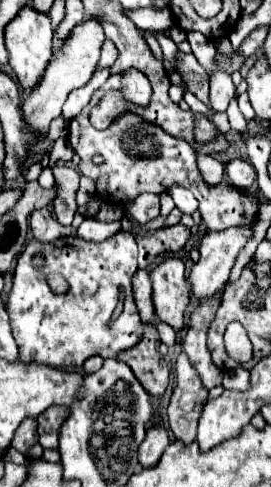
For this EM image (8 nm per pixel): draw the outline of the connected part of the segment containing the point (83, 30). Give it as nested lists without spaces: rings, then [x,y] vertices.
[[[95,18],[86,19],[82,23],[78,23],[72,33],[68,35],[68,39],[62,41],[62,45],[58,49],[54,49],[54,57],[48,63],[38,87],[34,87],[28,95],[22,97],[22,111],[24,117],[28,121],[28,125],[38,131],[38,133],[46,133],[48,125],[54,117],[60,117],[62,113],[62,105],[68,97],[68,93],[72,89],[78,89],[82,85],[86,85],[96,69],[96,63],[100,59],[100,47],[105,40],[105,34],[101,23]]]

